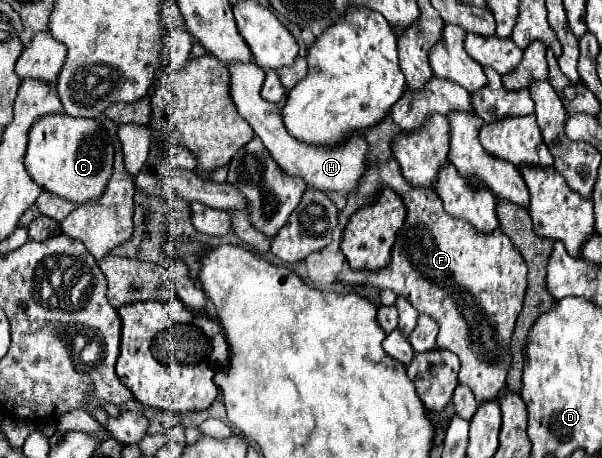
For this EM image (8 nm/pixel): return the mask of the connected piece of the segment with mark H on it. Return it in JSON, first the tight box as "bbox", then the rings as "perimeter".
{"bbox":[226,61,368,193],"perimeter":[[[248,61],[248,63],[228,63],[226,67],[228,67],[228,75],[230,75],[232,101],[238,109],[238,113],[252,125],[254,133],[262,139],[262,143],[270,151],[272,159],[282,167],[284,173],[302,177],[310,187],[320,189],[324,193],[330,193],[330,191],[352,193],[356,189],[364,169],[368,167],[368,163],[366,163],[368,145],[366,145],[362,135],[354,133],[352,137],[344,139],[336,147],[304,143],[304,141],[300,141],[288,133],[278,105],[272,105],[272,103],[262,99],[260,85],[264,79],[264,69],[260,65],[256,65],[254,61]]]}

